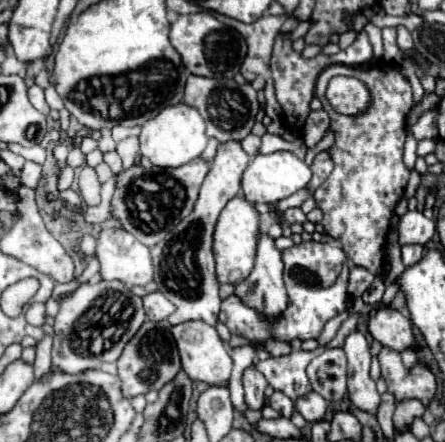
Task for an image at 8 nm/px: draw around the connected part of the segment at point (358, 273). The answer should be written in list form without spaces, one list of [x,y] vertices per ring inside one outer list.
[[[353,266],[353,268],[351,268],[351,276],[349,276],[349,294],[351,294],[353,298],[363,296],[363,292],[371,286],[373,278],[375,278],[375,276],[373,276],[371,272],[367,272],[365,268]]]

